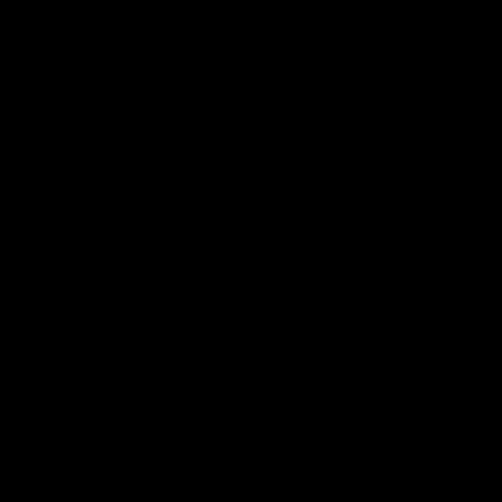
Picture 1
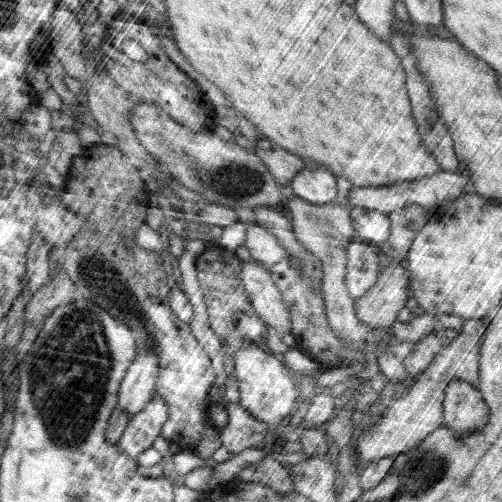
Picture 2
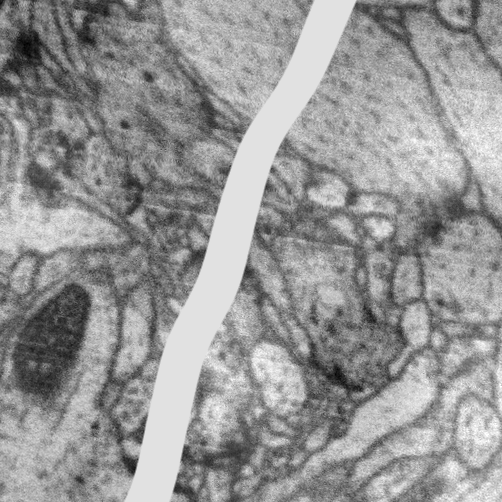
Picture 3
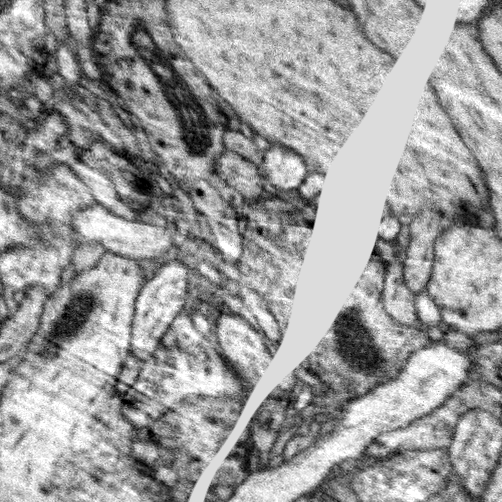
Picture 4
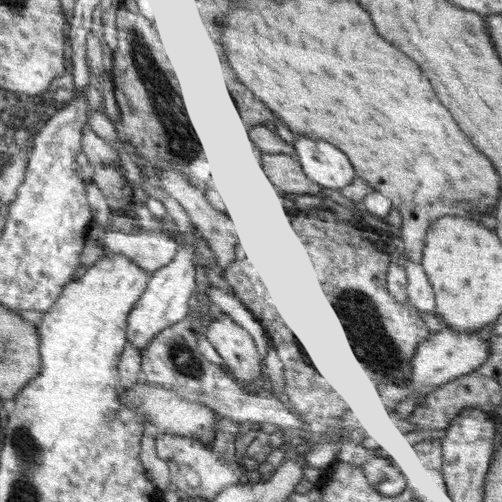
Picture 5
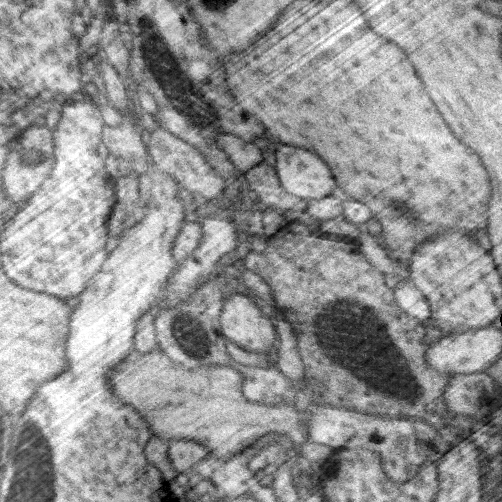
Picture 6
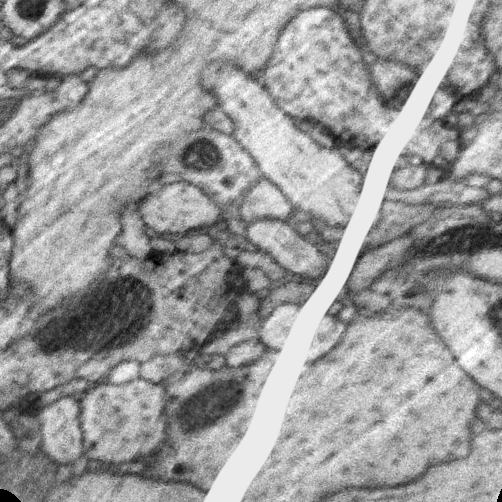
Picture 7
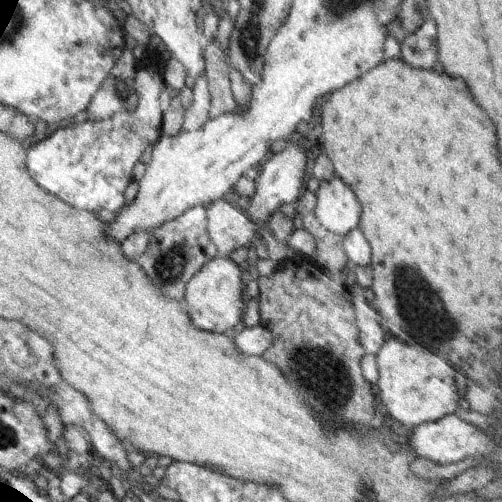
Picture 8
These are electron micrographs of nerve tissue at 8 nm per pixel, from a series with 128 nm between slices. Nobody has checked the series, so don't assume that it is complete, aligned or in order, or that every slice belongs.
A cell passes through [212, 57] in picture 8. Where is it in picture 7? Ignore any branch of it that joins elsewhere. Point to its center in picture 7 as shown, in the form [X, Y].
[397, 219]

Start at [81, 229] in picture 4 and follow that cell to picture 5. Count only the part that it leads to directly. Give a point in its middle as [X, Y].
[153, 250]

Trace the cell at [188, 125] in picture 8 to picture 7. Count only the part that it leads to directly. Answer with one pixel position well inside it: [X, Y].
[455, 194]

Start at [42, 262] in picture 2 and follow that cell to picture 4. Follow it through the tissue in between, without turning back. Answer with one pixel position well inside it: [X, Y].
[16, 332]

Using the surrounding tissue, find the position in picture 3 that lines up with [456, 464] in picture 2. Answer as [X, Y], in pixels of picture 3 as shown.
[472, 471]

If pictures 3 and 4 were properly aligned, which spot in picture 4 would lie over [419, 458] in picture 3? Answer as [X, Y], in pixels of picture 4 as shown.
[415, 456]

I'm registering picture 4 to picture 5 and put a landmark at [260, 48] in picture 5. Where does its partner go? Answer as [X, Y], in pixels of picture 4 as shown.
[229, 50]

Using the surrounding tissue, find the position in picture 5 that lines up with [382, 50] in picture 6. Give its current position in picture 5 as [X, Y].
[387, 47]

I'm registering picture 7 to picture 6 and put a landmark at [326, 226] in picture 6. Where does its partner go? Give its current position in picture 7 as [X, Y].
[232, 323]

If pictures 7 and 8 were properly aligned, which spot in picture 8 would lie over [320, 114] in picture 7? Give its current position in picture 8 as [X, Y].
[127, 161]

